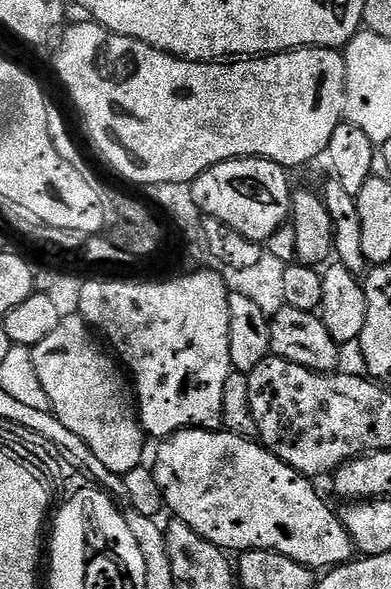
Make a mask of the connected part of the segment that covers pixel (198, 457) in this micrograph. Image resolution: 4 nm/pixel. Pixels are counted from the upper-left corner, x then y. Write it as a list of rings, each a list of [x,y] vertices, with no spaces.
[[[180,430],[159,443],[156,462],[151,463],[154,480],[162,488],[165,507],[173,510],[179,521],[186,523],[198,536],[210,540],[225,552],[273,550],[290,556],[313,572],[327,572],[334,566],[353,561],[354,547],[340,520],[328,502],[316,491],[317,483],[304,477],[290,464],[278,460],[259,441],[229,434],[227,430]]]

